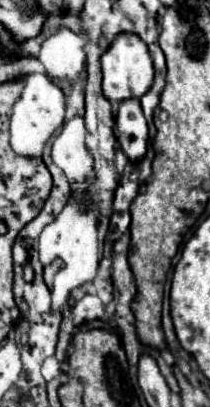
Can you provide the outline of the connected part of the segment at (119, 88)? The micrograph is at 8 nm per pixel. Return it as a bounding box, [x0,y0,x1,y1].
[102,33,154,103]

